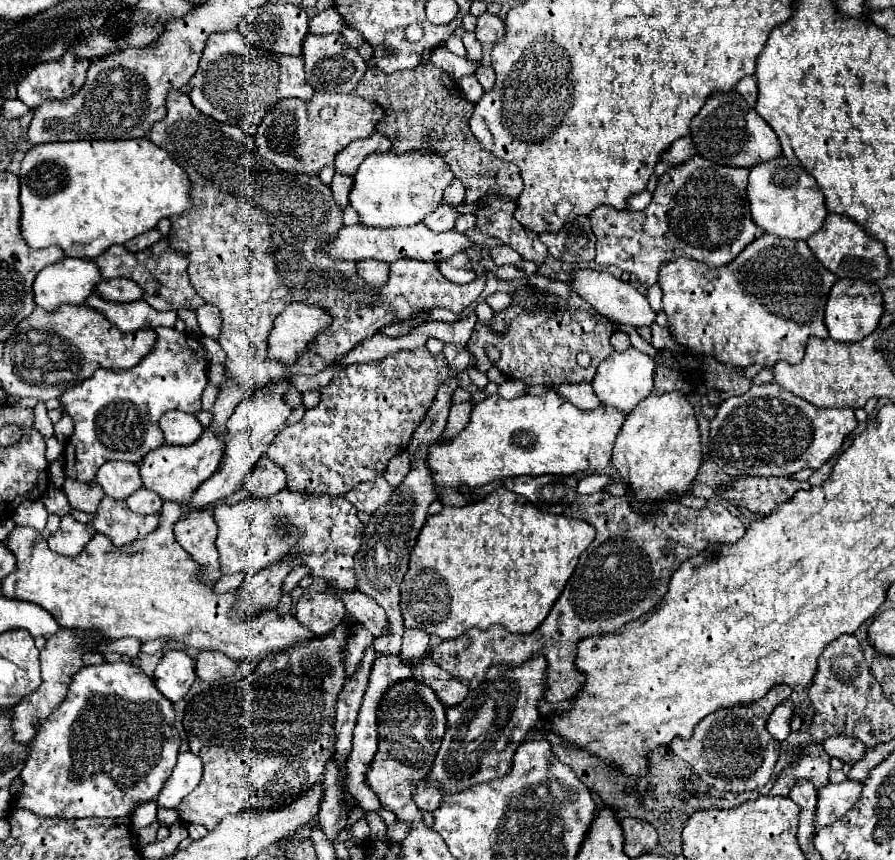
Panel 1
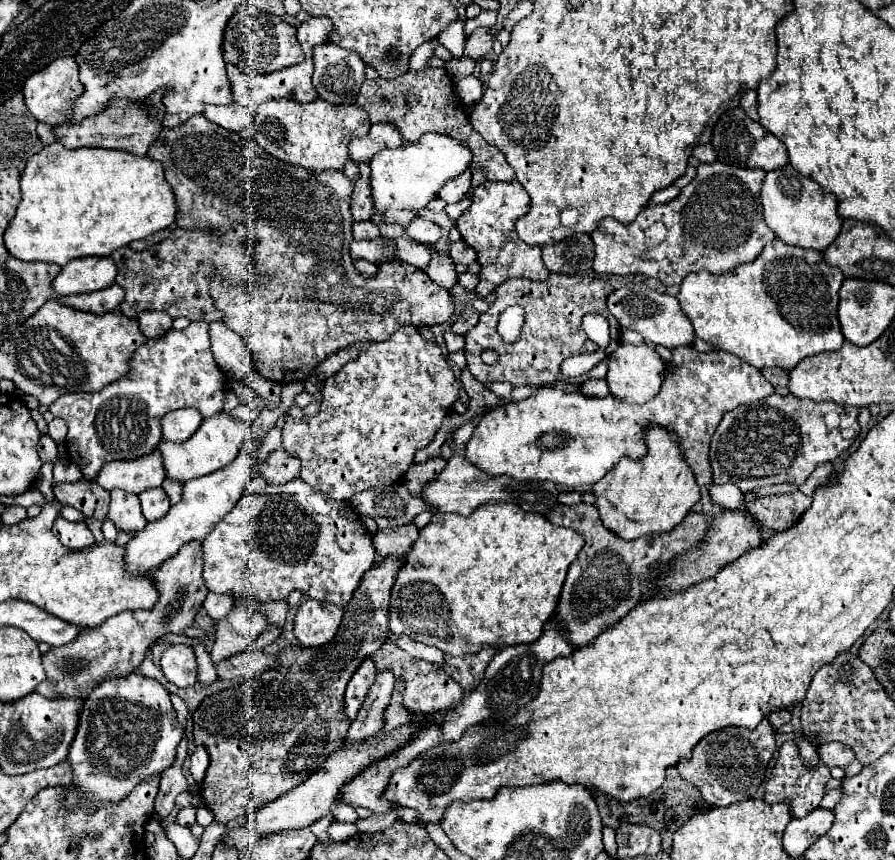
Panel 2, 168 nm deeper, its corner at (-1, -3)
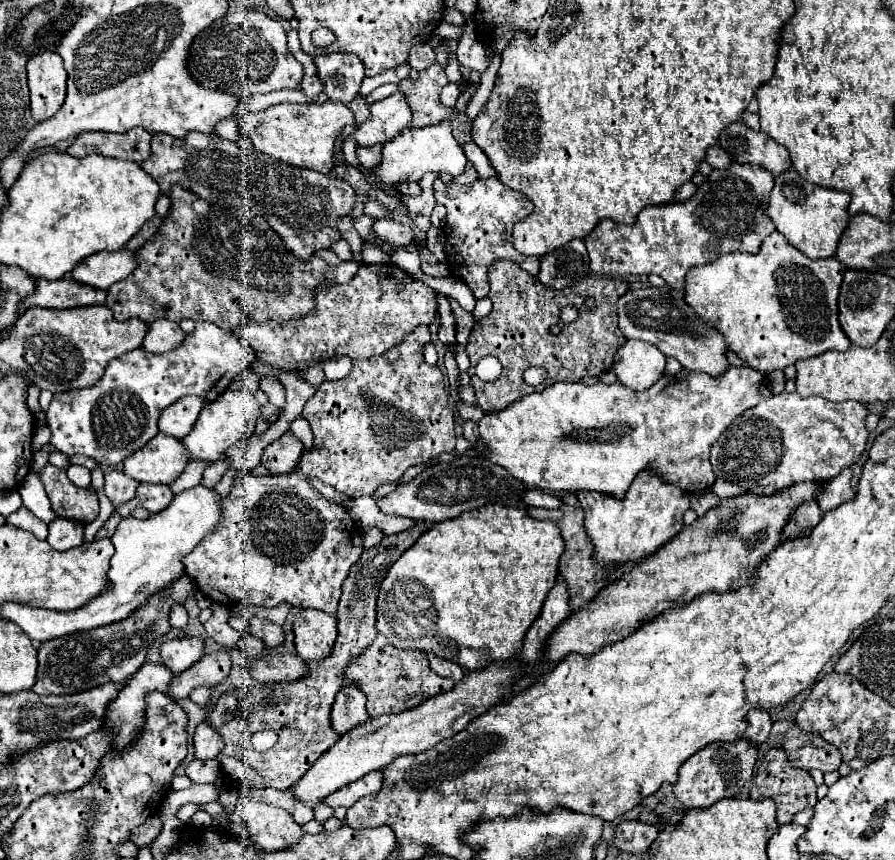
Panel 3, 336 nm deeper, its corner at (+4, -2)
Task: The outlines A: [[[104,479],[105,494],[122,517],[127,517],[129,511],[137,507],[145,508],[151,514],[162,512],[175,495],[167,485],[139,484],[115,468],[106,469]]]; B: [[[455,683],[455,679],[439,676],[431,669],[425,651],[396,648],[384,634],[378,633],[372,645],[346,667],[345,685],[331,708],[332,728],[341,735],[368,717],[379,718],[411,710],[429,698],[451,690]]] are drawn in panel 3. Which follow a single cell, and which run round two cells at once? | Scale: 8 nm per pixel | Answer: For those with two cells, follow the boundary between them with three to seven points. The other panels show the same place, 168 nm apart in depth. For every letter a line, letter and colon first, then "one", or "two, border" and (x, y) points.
A: two, border (139, 484), (131, 499), (125, 504), (114, 508)
B: two, border (345, 685), (354, 681), (357, 684), (366, 698), (365, 708), (369, 716)

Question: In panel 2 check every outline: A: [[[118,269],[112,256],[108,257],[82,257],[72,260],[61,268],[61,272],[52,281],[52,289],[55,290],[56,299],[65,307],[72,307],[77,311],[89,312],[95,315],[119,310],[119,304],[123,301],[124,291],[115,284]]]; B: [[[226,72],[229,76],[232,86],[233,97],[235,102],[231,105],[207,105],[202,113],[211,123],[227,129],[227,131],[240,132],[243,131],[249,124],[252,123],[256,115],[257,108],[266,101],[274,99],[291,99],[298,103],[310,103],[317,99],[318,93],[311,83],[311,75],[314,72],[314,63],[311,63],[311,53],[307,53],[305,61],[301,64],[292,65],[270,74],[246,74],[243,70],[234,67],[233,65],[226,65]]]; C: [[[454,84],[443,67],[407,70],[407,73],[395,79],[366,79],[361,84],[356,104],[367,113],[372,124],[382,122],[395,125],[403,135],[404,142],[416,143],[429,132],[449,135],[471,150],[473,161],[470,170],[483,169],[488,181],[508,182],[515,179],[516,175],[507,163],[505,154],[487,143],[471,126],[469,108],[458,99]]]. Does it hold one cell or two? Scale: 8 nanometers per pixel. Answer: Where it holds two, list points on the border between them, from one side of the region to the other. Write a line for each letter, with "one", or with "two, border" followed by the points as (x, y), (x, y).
A: two, border (114, 284), (91, 292), (80, 292), (57, 298)
B: one
C: one

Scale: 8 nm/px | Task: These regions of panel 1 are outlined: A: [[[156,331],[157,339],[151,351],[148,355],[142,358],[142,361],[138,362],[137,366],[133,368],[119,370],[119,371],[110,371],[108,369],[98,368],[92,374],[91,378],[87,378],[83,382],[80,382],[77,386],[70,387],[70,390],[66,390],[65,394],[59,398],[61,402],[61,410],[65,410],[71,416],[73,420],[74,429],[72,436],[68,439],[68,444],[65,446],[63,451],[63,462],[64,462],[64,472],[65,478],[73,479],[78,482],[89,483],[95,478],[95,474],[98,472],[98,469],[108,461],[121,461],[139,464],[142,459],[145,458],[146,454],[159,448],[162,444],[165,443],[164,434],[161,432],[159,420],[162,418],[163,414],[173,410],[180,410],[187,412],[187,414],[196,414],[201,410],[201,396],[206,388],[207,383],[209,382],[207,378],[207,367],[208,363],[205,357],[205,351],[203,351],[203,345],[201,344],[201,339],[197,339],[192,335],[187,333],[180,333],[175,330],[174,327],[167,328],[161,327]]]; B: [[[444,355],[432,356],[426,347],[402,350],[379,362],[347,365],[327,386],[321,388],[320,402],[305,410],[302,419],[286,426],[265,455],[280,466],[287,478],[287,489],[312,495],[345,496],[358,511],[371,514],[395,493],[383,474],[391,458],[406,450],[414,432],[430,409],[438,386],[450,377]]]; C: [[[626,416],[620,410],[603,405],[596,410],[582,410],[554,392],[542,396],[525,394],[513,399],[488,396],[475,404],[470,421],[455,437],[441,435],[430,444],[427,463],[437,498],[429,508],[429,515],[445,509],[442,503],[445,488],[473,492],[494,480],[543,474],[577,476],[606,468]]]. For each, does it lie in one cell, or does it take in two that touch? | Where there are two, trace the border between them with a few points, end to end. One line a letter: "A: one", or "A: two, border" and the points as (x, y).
A: one
B: two, border (382, 475), (378, 475), (374, 479), (361, 481), (344, 495)
C: one

